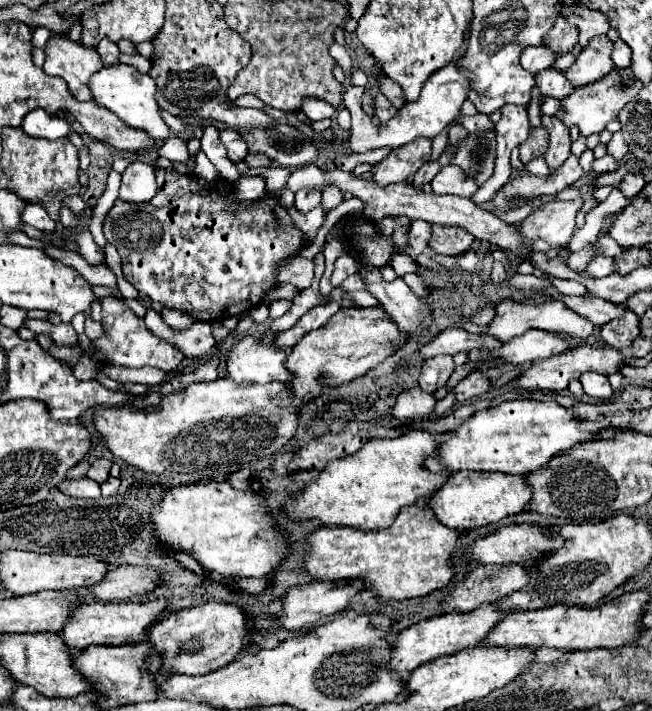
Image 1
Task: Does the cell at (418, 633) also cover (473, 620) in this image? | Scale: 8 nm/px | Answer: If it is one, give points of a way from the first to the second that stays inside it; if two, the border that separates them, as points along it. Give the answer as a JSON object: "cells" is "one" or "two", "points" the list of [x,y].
{"cells":"one","points":[[445,626]]}

